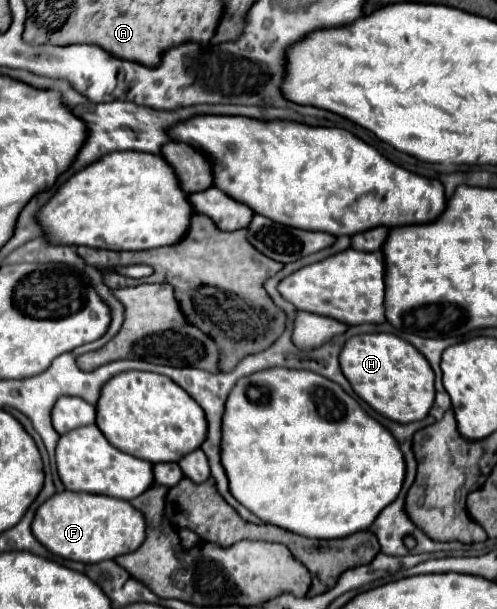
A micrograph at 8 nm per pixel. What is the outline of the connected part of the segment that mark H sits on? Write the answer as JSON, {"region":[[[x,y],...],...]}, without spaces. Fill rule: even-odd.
{"region":[[[358,334],[346,340],[340,368],[352,390],[380,416],[398,424],[424,420],[434,402],[434,372],[428,360],[406,340],[394,334]]]}

